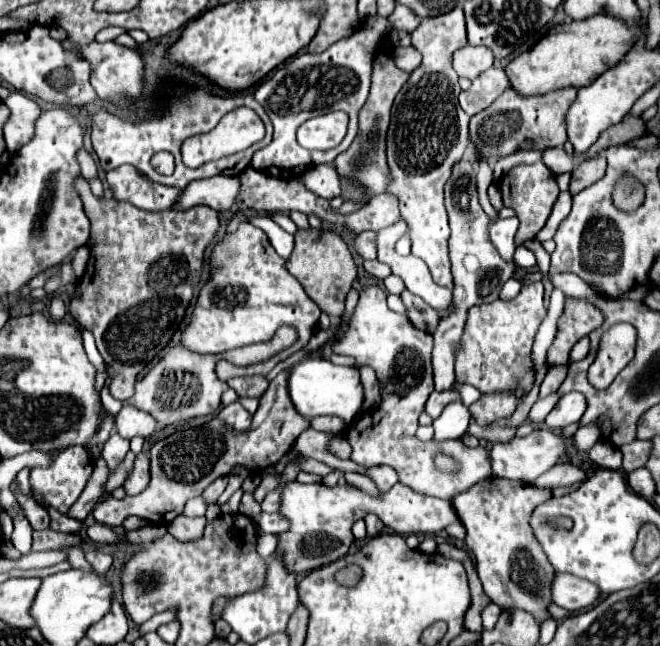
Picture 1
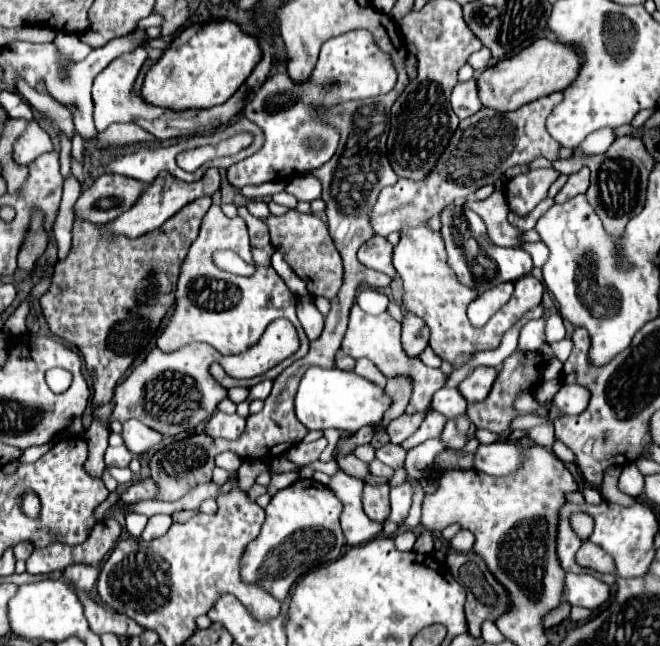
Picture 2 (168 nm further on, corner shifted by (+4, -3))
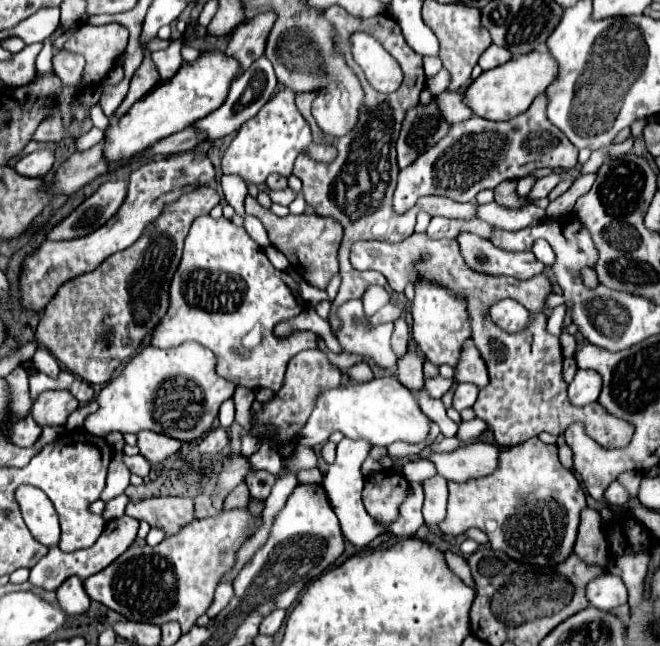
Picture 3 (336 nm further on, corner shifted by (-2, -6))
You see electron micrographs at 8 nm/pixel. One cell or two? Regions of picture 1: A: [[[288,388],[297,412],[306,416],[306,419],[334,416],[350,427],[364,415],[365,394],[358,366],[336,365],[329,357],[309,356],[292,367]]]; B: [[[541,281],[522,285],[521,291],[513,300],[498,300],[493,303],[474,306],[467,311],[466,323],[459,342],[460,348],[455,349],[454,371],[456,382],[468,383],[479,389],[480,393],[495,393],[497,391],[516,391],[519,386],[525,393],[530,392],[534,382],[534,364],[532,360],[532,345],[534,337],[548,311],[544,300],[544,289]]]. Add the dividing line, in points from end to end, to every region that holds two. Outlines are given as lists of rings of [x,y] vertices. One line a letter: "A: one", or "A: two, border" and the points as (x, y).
A: one
B: one

